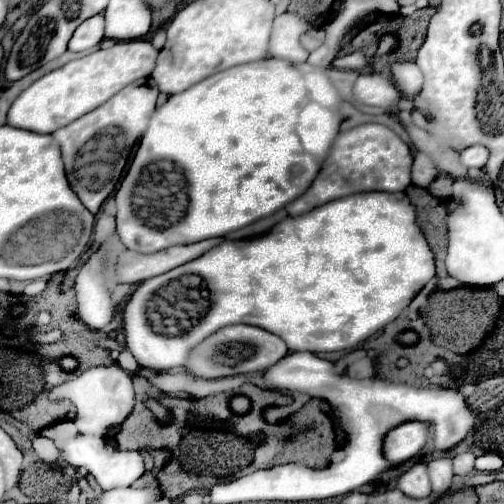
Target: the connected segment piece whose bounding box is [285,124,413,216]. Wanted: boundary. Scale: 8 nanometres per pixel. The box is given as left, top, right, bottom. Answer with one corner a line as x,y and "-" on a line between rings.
361,124
351,130
339,132
321,172
313,180
311,188
291,204
287,204
289,216
301,216
307,210
311,212
317,206
323,206
331,200
345,198
359,192
403,192
411,186
411,164
413,156
409,146
387,126
383,124

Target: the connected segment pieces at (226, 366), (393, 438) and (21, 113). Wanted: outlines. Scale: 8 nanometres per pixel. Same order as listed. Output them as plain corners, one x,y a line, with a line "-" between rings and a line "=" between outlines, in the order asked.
233,324
227,328
221,328
207,340
203,340
191,360
185,364
185,370
191,372
193,376
203,376
203,360
205,360
205,372
209,378
221,378
221,376
233,376
233,374
253,374
253,372
263,372
277,360
281,360
289,352
287,344
257,326
247,326
247,324
=
405,422
385,436
383,454
391,464
407,462
425,448
429,436
431,426
427,422
=
129,40
117,42
107,50
99,48
93,54
71,60
23,90
9,108
7,124
23,130
35,130
39,134
55,132
85,116
87,112
99,108
131,82
139,78
149,78
155,68
157,54
159,50
155,50
149,40

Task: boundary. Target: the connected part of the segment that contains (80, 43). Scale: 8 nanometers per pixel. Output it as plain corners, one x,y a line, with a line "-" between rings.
97,14
85,20
73,34
69,42
71,52
87,52
97,48
105,40
105,16

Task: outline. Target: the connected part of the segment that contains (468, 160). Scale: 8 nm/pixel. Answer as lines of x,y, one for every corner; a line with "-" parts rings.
477,144
477,146
469,146
467,150
463,150
459,158
461,158
461,164
467,168
483,168
487,164
487,156
489,156
487,148

